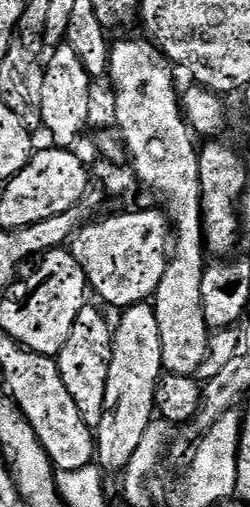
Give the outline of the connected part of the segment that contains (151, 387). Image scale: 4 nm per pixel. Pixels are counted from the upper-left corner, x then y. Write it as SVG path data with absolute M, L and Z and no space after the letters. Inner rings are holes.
M139 302L127 307L121 314L124 315L121 316L120 323L118 321L115 323L112 336L112 363L110 376L106 376L106 404L102 408L102 424L94 427L95 461L108 472L111 470L124 472L133 459L146 428L150 426L156 414L156 386L165 373L162 364L162 336L158 336L158 316L153 303Z

